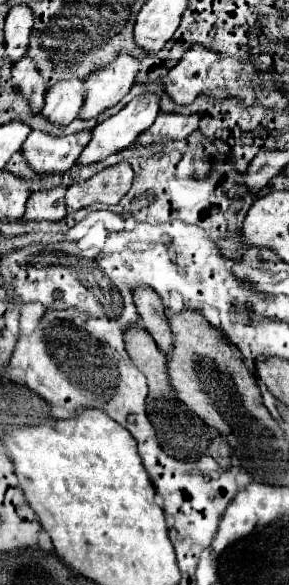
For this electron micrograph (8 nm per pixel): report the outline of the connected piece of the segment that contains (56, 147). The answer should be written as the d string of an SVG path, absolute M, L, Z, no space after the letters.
M31 131L23 143L25 163L37 175L61 175L71 169L91 139L91 131L67 137L53 137L49 133Z

